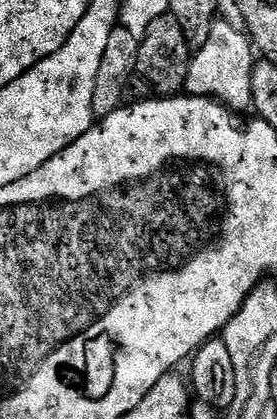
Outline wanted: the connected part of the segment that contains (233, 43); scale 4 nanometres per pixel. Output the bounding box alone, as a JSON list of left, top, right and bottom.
[186,18,257,113]

